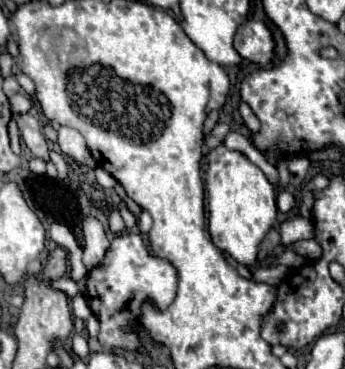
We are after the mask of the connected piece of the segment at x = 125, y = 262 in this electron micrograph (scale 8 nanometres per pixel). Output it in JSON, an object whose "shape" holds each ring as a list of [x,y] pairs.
{"shape":[[[122,234],[112,240],[104,262],[96,268],[94,280],[90,278],[88,292],[88,298],[92,302],[90,308],[100,320],[98,340],[102,348],[108,352],[134,352],[140,348],[140,340],[134,334],[124,334],[122,324],[138,322],[140,306],[144,300],[152,300],[160,310],[170,306],[176,296],[176,270],[170,262],[152,256],[140,234]]]}

